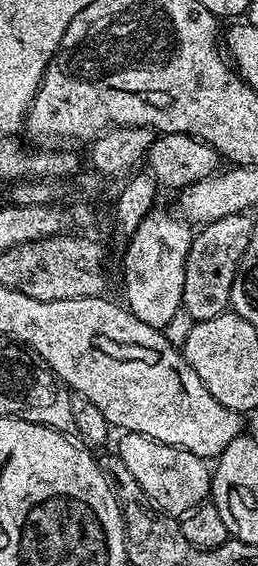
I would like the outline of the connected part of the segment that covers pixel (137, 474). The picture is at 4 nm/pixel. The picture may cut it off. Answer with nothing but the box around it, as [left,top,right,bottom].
[117,432,211,516]

